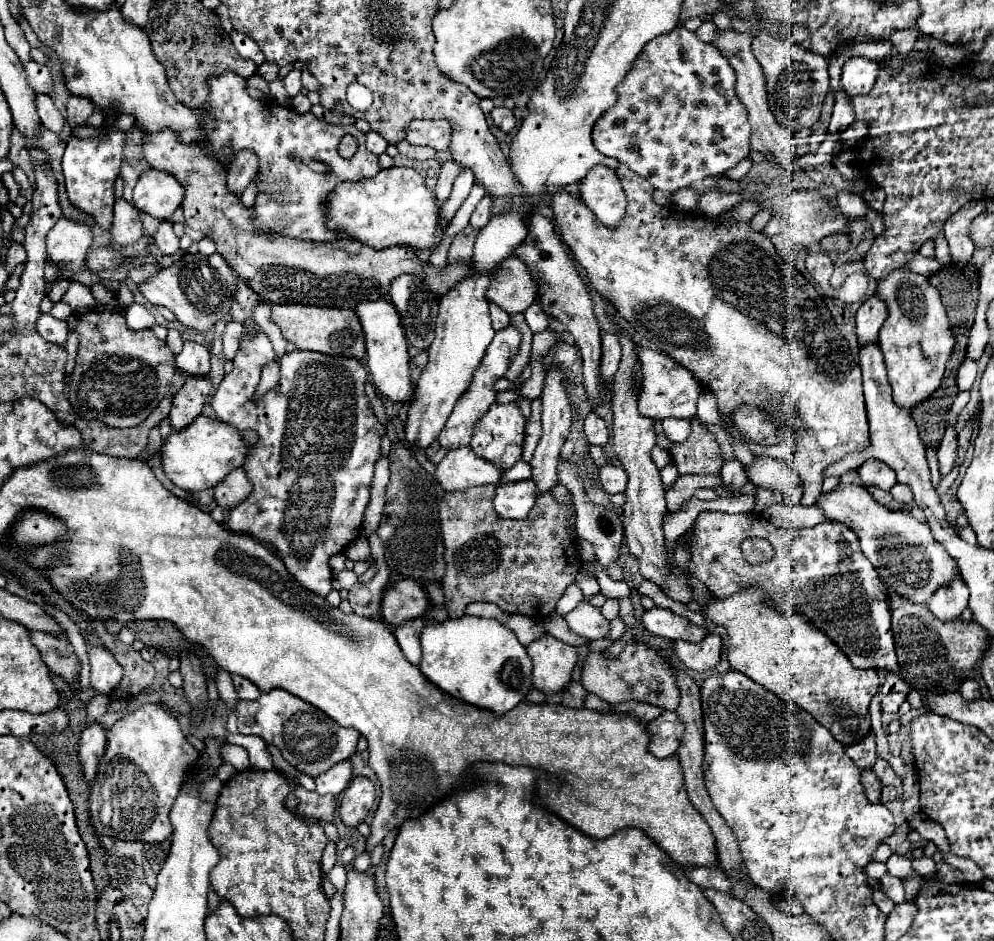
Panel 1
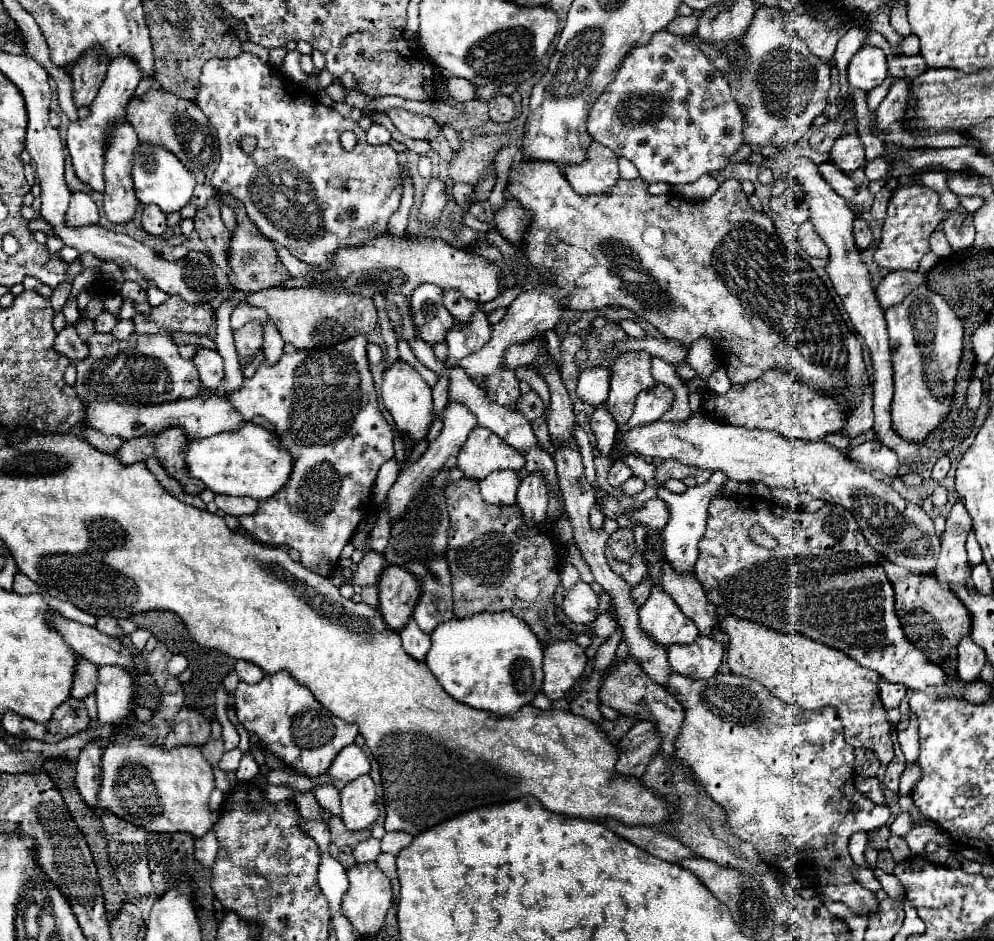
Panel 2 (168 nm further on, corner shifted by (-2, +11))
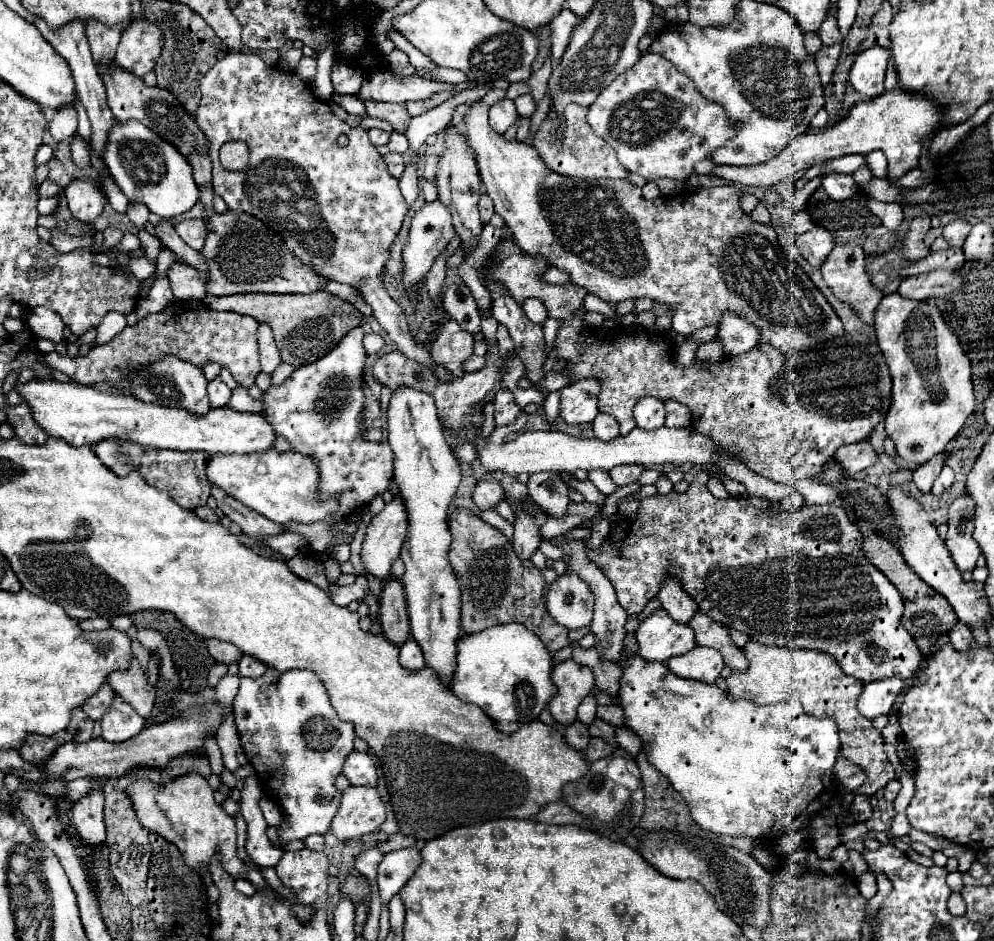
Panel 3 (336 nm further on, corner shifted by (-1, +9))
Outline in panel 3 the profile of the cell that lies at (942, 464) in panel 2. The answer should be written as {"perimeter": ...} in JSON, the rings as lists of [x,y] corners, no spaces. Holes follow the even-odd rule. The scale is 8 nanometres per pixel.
{"perimeter":[[[944,466],[944,470],[938,474],[938,478],[934,482],[934,496],[940,496],[944,490],[948,490],[952,486],[952,482],[954,482],[954,472],[952,472],[952,468]]]}

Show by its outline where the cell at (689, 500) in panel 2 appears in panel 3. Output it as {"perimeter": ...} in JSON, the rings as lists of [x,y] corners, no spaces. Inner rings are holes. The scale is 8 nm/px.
{"perimeter":[[[666,578],[666,582],[662,582],[658,600],[662,608],[666,608],[670,618],[680,624],[688,624],[698,610],[696,602],[682,590],[682,586],[674,578]]]}

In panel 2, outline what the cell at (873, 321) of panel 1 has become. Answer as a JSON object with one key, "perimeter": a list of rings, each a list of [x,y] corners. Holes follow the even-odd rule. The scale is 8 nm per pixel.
{"perimeter":[[[907,270],[891,272],[879,282],[879,286],[875,288],[875,296],[881,308],[887,310],[889,306],[899,304],[921,282],[925,282],[925,276],[919,272],[907,272]]]}

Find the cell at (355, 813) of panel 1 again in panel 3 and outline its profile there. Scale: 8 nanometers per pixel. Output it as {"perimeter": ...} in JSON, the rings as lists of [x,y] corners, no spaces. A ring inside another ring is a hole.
{"perimeter":[[[350,786],[342,794],[342,806],[332,820],[330,832],[338,840],[360,838],[374,830],[380,830],[380,824],[386,818],[386,808],[376,792],[376,788]]]}

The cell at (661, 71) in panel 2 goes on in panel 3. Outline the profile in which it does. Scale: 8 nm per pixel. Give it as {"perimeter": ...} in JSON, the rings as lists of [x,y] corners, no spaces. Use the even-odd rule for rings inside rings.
{"perimeter":[[[644,54],[610,86],[606,86],[588,108],[588,124],[618,154],[618,160],[646,178],[686,180],[694,172],[694,162],[708,158],[732,136],[730,120],[722,106],[706,102],[690,78],[674,68],[660,54]]]}

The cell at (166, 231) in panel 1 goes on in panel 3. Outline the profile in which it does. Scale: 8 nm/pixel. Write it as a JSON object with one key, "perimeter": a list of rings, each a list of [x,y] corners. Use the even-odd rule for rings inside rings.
{"perimeter":[[[130,202],[130,206],[128,206],[128,218],[134,222],[134,226],[138,226],[138,228],[142,228],[146,222],[148,222],[148,214],[150,214],[150,210],[144,206],[144,204],[138,204],[138,202]]]}

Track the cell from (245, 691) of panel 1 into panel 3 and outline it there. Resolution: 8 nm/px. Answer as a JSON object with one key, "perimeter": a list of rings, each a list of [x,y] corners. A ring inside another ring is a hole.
{"perimeter":[[[242,656],[238,666],[240,666],[240,676],[250,676],[250,678],[260,678],[268,670],[264,662],[254,660],[252,656]]]}

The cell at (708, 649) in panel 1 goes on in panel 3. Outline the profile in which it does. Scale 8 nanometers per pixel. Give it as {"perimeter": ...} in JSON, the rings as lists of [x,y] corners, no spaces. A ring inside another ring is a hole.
{"perimeter":[[[694,646],[694,650],[690,650],[682,656],[670,658],[668,668],[676,676],[714,684],[716,678],[720,676],[720,670],[724,668],[724,662],[722,662],[722,654],[718,654],[718,650]]]}

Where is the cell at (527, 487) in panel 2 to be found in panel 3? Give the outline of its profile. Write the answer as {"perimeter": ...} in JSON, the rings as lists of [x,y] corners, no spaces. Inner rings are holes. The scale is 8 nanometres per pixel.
{"perimeter":[[[520,512],[516,516],[512,544],[514,544],[514,552],[522,560],[530,560],[532,554],[538,550],[538,544],[540,544],[540,528],[534,524],[532,514]]]}

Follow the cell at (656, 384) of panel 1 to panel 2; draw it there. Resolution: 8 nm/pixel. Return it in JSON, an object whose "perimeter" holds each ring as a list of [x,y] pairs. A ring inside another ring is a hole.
{"perimeter":[[[657,382],[653,388],[645,390],[645,392],[639,392],[639,396],[635,400],[633,416],[629,418],[629,422],[625,426],[619,428],[619,436],[625,436],[625,432],[631,430],[633,426],[651,424],[651,422],[659,420],[661,414],[671,408],[673,398],[675,398],[673,390],[663,382]]]}

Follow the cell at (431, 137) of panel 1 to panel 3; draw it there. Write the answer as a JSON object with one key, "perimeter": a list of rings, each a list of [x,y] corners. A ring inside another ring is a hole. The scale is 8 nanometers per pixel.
{"perimeter":[[[364,100],[366,112],[372,118],[380,118],[390,122],[398,132],[406,132],[410,124],[410,116],[406,112],[404,104],[388,104],[388,102],[376,102],[376,100]]]}

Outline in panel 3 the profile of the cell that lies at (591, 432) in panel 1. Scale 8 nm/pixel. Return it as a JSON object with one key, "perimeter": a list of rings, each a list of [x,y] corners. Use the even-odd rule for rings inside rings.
{"perimeter":[[[598,414],[598,416],[594,418],[594,422],[592,422],[592,428],[594,428],[596,438],[598,438],[598,440],[604,440],[604,442],[614,440],[616,436],[620,436],[620,432],[618,432],[618,422],[616,422],[616,418],[610,416],[610,414]]]}

